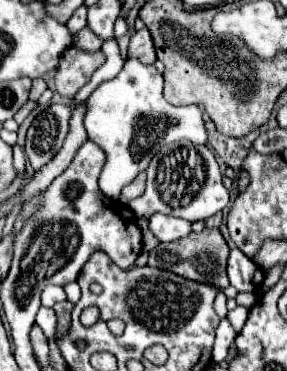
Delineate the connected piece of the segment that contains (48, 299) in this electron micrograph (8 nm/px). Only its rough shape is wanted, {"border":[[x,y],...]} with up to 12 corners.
{"border":[[46,286],[42,292],[42,304],[54,306],[66,300],[62,286]]}

